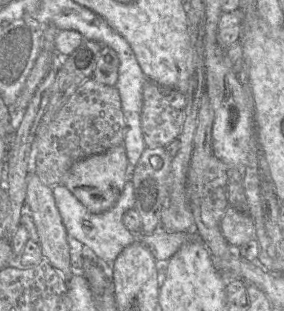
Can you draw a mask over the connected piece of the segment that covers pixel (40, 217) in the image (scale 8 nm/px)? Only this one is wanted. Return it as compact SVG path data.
M36 174L28 175L25 204L31 211L31 217L39 237L38 243L41 246L44 259L47 260L67 282L73 275L71 258L74 243L69 238L62 222L54 200L53 187L43 184Z

